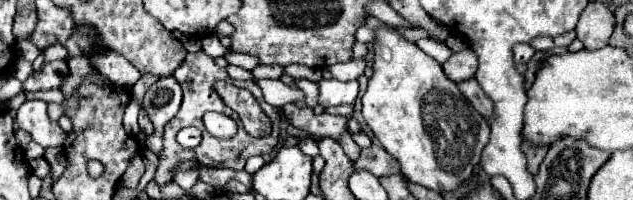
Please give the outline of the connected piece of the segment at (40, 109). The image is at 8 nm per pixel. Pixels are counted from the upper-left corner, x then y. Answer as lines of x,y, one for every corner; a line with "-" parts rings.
26,100
16,112
18,128
32,134
32,140
40,146
64,146
66,132
58,126
58,122
50,122
46,114
46,102
42,100

